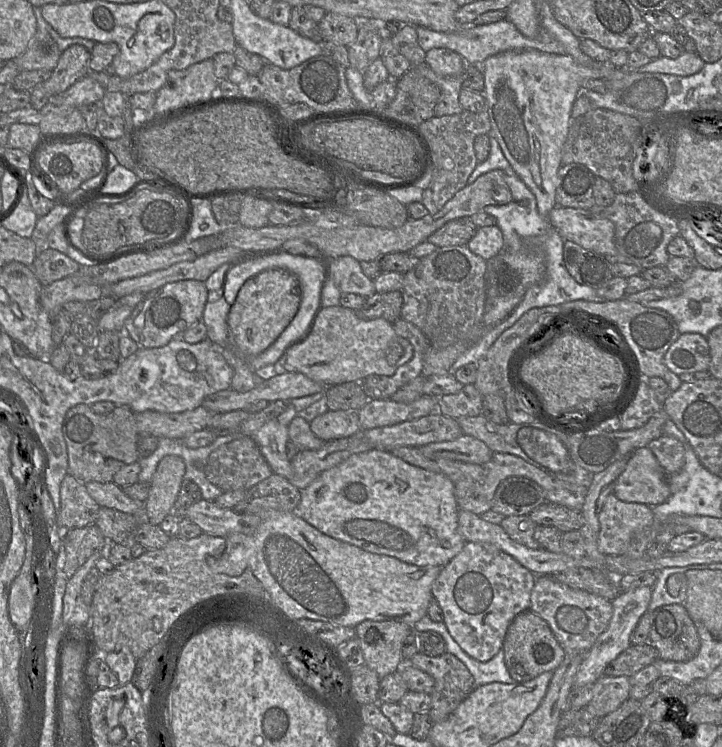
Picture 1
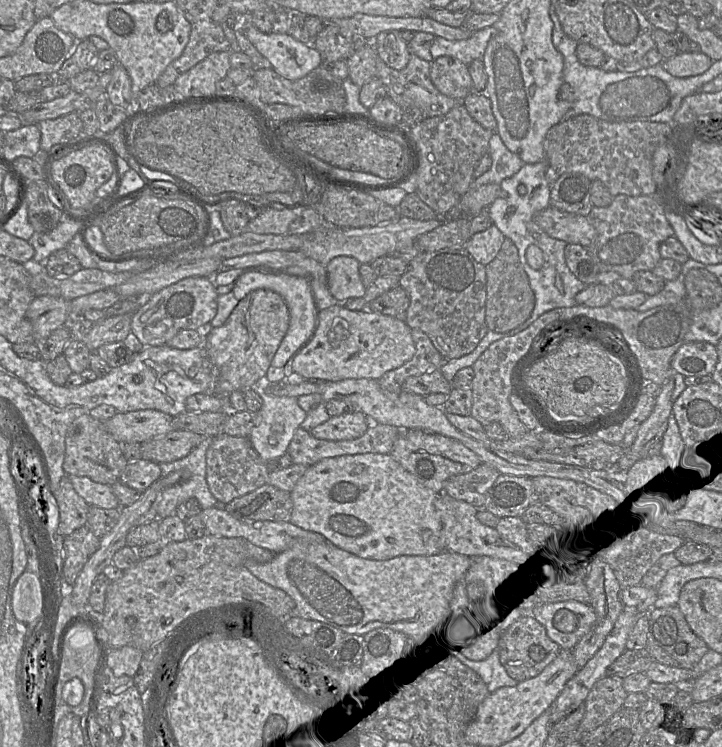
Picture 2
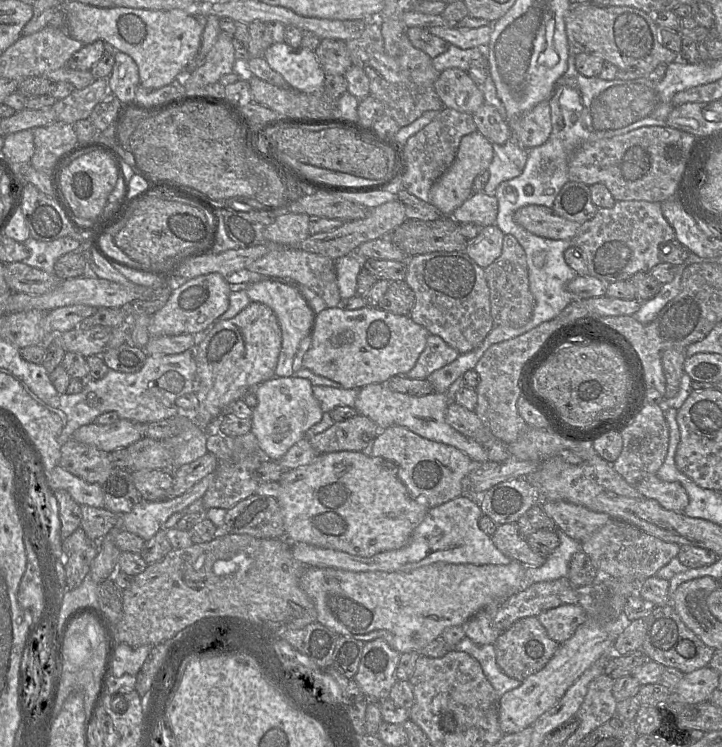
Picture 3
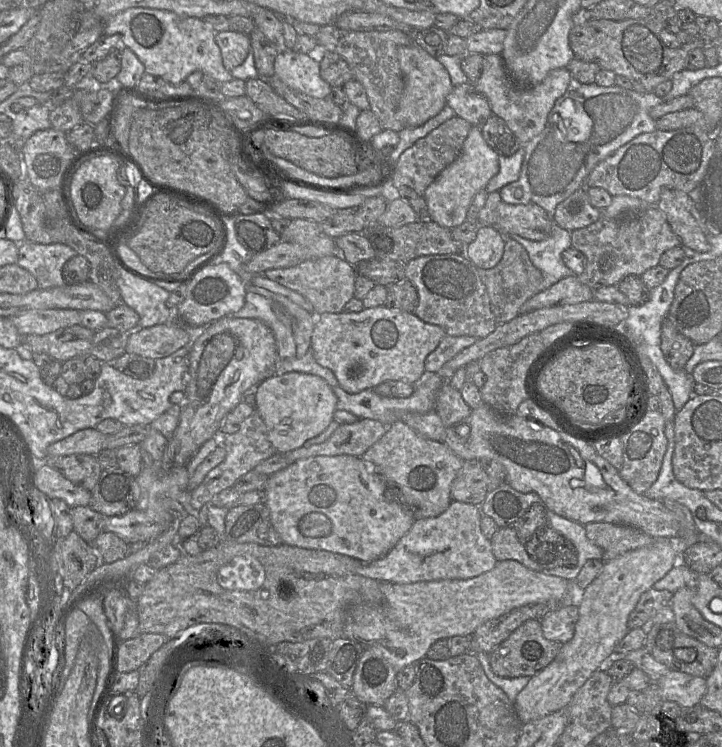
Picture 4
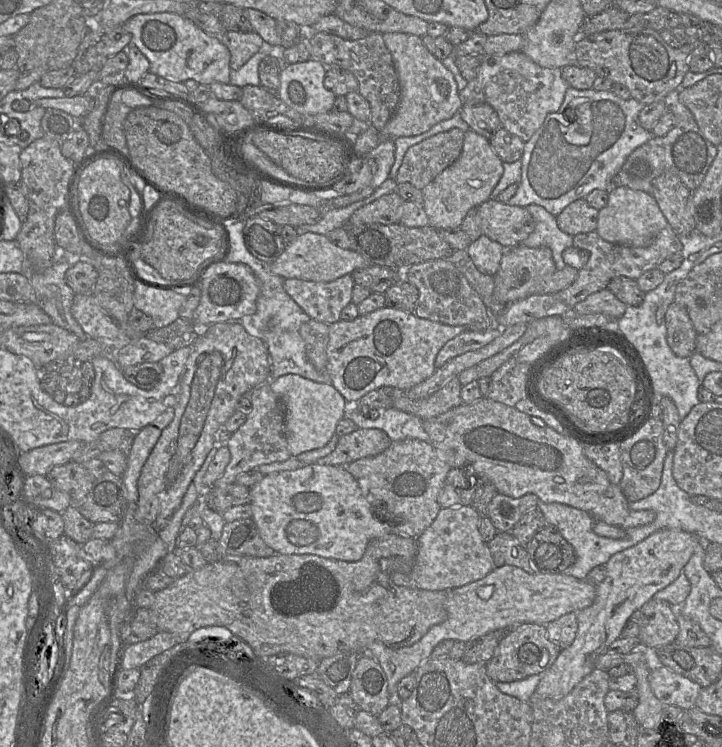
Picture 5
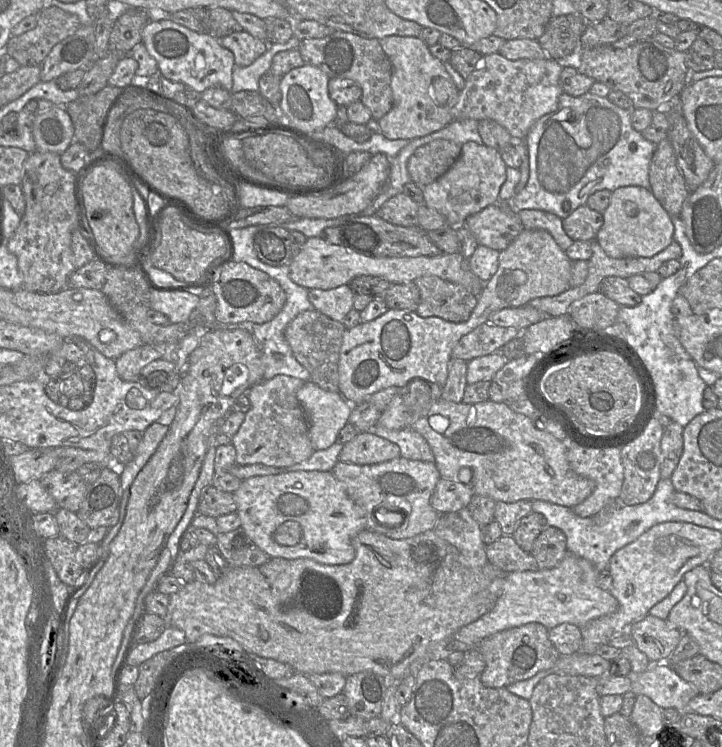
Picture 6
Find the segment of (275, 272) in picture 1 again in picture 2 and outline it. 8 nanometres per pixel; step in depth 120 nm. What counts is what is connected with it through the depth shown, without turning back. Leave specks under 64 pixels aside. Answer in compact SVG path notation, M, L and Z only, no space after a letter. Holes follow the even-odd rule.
M257 289L239 300L226 322L213 327L202 345L215 367L215 395L229 395L235 390L244 391L258 385L271 366L289 324L288 306L282 296L272 290Z

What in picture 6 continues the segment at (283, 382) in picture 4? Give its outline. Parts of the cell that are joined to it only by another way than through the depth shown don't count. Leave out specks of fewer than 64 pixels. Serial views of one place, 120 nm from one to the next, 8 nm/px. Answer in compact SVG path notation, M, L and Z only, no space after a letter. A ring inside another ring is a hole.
M307 381L307 382L304 383L304 385L300 388L300 390L297 393L297 398L298 398L298 400L299 400L300 404L301 404L304 412L305 412L306 418L308 420L309 438L310 438L311 444L312 444L315 451L327 449L328 447L330 447L331 445L333 445L337 441L338 433L349 422L349 417L350 417L350 414L352 412L352 404L351 403L356 403L356 402L348 402L341 395L341 393L339 393L339 392L330 392L330 391L324 390L324 389L320 388L318 385L316 385L315 383L313 383L312 381Z

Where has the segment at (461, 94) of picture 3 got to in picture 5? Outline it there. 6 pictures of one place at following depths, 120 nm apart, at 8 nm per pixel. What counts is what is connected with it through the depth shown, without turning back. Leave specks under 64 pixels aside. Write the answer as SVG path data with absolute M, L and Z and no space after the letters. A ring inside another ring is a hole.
M469 101L463 103L459 114L470 129L487 139L490 139L503 127L496 111L485 102Z

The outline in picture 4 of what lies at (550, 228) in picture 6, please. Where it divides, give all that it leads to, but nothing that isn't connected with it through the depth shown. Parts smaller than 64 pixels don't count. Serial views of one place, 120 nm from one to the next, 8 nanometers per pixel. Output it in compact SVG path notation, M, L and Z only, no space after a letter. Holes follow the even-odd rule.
M554 224L551 235L542 241L528 240L516 234L504 236L514 239L524 247L530 261L546 280L546 289L573 275L562 260L562 253L572 247L570 231Z

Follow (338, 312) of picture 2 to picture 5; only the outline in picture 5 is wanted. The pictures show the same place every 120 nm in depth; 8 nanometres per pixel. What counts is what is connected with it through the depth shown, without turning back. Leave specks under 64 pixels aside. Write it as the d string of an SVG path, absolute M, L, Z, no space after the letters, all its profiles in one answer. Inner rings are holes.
M383 307L351 321L339 320L329 325L327 374L332 385L346 401L358 401L372 390L384 386L409 390L433 375L435 359L441 348L451 339L466 331L462 326L450 326L417 317L413 312Z

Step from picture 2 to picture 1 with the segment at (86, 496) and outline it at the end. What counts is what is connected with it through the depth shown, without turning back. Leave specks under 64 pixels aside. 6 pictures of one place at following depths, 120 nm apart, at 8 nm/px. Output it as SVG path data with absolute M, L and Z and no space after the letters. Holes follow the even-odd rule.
M113 482L85 484L89 495L101 508L111 508L144 519L144 503L128 497L123 489Z

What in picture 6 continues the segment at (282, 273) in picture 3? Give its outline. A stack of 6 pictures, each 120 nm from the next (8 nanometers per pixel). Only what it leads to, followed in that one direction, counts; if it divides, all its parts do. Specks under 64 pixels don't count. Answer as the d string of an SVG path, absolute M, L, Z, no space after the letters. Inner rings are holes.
M348 284L330 290L308 290L309 300L315 309L332 320L342 322L354 308L354 292Z

